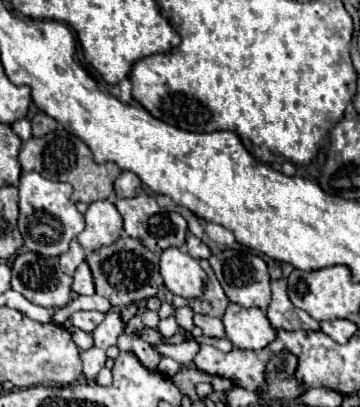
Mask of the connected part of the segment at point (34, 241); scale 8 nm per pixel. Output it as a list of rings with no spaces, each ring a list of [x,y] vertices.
[[[23,173],[17,185],[19,189],[19,231],[25,247],[45,257],[57,257],[67,253],[71,239],[85,229],[85,219],[71,201],[73,187],[69,183],[57,183],[43,179],[39,173]]]

